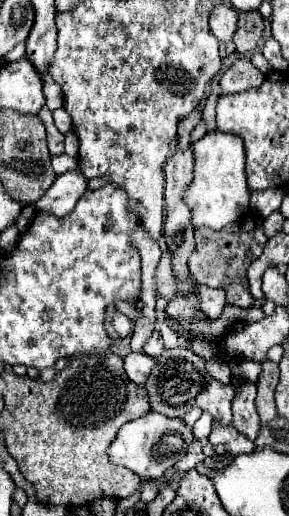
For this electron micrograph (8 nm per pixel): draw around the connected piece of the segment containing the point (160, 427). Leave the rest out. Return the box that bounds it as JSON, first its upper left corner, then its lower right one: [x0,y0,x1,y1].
[108,411,192,481]

